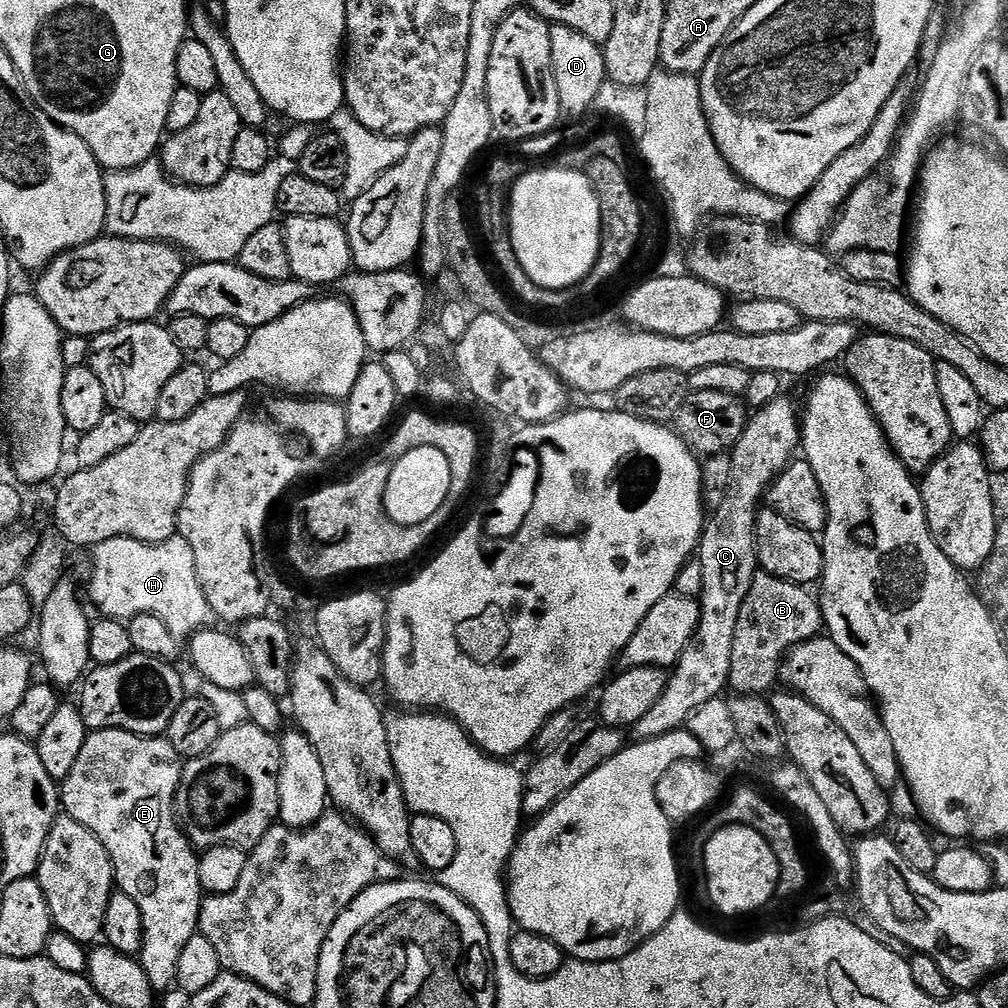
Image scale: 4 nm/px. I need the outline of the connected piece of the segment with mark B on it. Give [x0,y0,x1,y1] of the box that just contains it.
[728,571,824,696]

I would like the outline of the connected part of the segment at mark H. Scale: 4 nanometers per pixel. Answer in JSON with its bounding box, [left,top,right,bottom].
[88,535,213,641]

